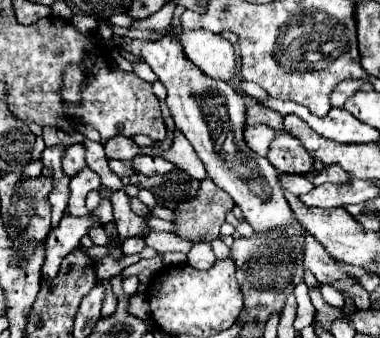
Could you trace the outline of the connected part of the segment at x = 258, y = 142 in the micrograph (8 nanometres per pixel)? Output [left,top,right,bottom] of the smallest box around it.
[244,124,274,156]

